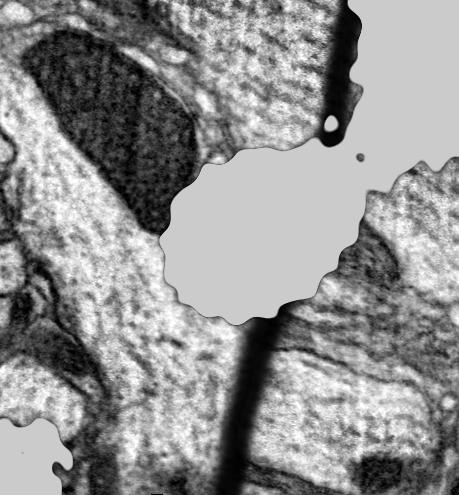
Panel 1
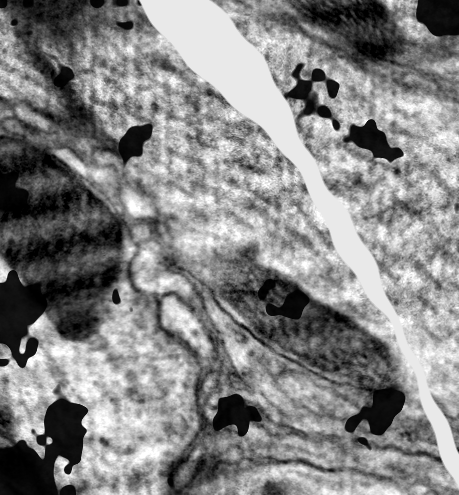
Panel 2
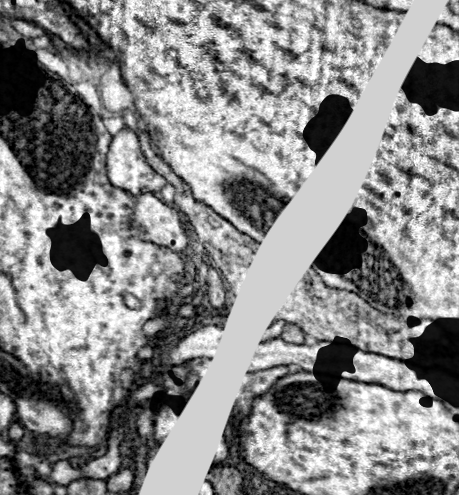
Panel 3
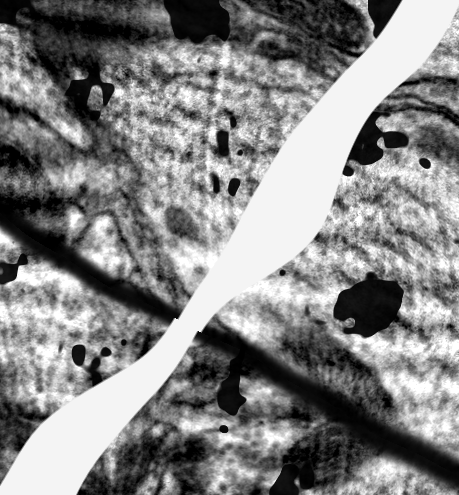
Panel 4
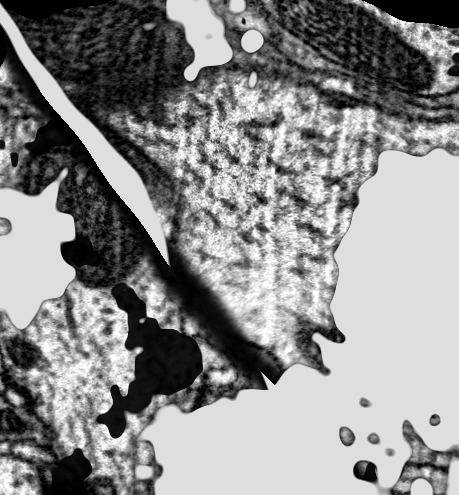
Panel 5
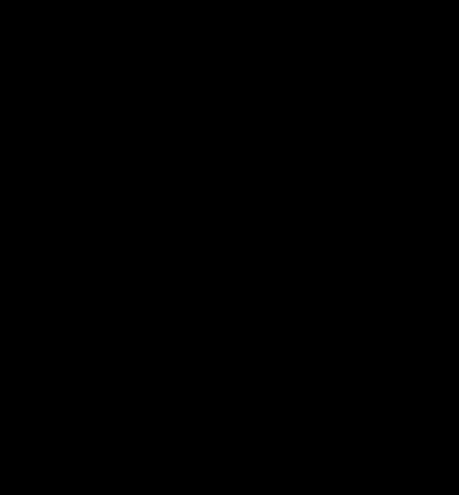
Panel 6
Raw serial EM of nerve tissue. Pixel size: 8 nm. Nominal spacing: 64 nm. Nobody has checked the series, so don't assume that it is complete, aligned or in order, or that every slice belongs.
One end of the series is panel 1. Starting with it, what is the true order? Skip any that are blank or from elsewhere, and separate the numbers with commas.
1, 2, 3, 5, 4

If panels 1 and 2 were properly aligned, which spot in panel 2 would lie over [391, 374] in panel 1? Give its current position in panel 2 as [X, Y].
[374, 477]

